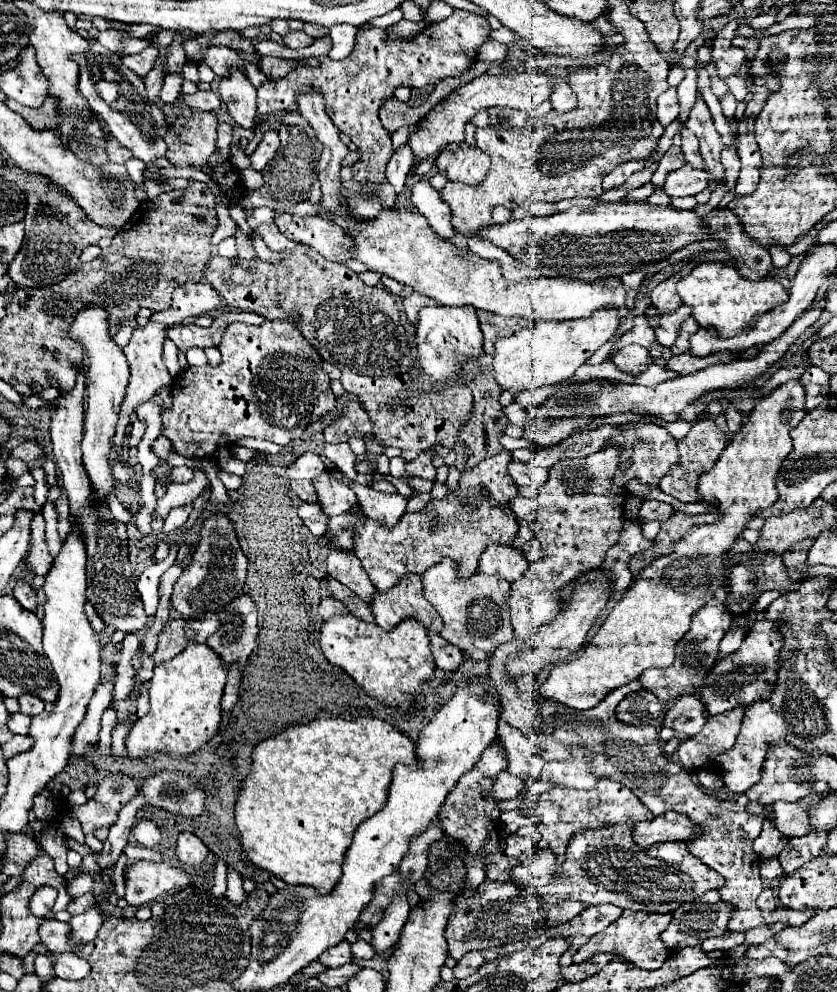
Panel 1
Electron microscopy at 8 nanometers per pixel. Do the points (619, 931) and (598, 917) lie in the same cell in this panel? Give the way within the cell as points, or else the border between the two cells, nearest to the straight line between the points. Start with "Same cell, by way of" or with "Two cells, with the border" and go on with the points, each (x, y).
Two cells, with the border (586, 942), (596, 934), (602, 933), (602, 930), (605, 930), (610, 924), (618, 921), (624, 910)

